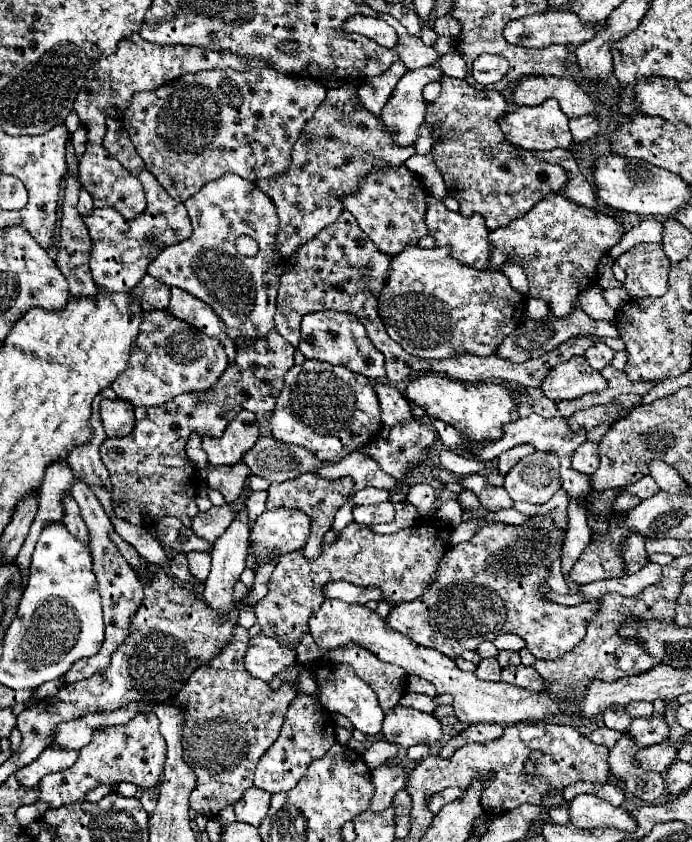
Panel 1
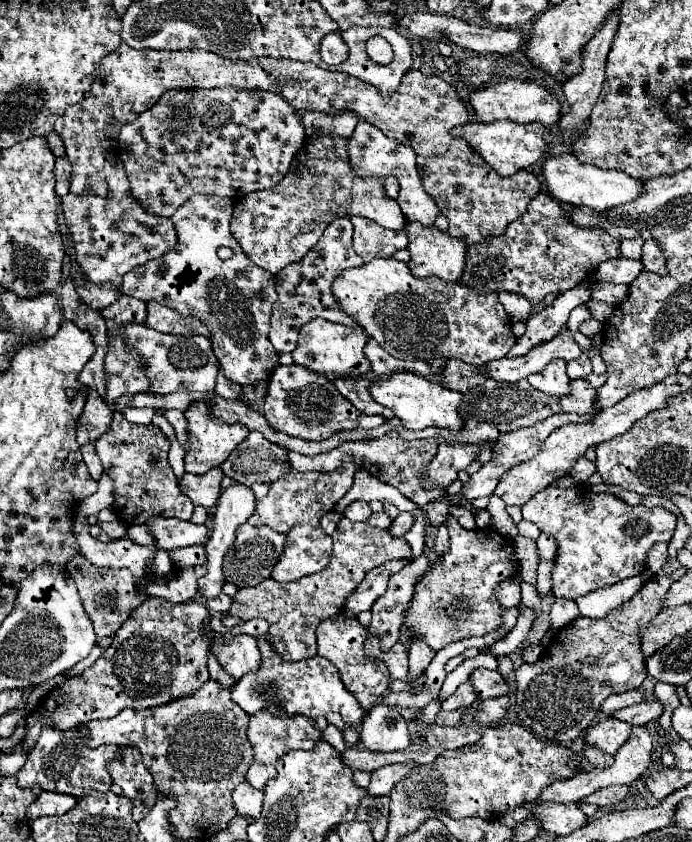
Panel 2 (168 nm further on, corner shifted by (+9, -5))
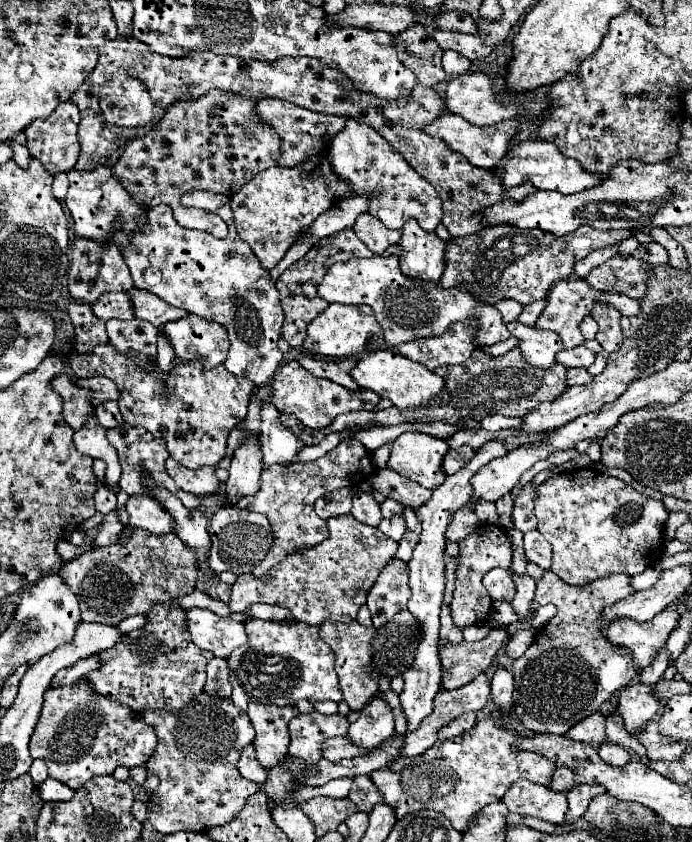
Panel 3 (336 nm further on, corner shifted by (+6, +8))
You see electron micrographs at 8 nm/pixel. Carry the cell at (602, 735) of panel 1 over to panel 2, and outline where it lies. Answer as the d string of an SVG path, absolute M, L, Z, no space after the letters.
M583 746L583 754L585 758L595 766L595 768L607 768L613 762L613 756L595 748L595 746Z

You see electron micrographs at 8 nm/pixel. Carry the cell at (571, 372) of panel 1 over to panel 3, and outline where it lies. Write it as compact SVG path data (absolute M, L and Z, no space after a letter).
M520 321L508 323L508 331L520 341L520 351L524 359L534 367L548 369L556 363L556 353L564 347L556 333L542 331L538 327L528 327Z

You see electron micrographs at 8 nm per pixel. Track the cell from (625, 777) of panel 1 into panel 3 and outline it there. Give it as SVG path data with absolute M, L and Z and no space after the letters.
M580 785L580 787L574 787L570 793L566 793L566 799L568 799L566 825L572 825L576 819L580 819L588 809L590 799L604 793L604 791L606 789L602 789L600 785Z

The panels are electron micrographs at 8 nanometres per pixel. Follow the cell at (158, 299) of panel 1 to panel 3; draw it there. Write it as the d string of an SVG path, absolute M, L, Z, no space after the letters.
M106 293L102 295L96 305L92 305L92 313L100 319L100 321L108 321L108 319L132 319L134 317L134 309L130 309L130 297L126 297L126 293Z

